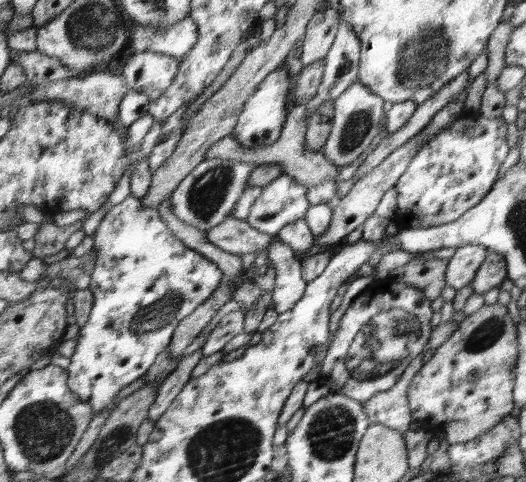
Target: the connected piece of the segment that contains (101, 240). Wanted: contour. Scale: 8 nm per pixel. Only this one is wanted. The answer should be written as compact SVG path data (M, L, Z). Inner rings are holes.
M131 194L127 196L127 199L116 204L104 215L95 231L93 239L93 248L98 250L98 256L95 258L95 265L88 289L92 291L94 295L94 304L92 304L88 322L86 322L83 328L80 328L80 332L76 336L77 345L74 348L74 355L71 357L71 365L69 365L67 370L67 385L71 391L79 395L84 402L88 402L94 414L97 415L98 413L104 413L114 409L114 398L116 398L116 394L118 394L124 386L128 386L130 382L134 382L136 378L140 378L146 370L151 369L151 367L155 365L154 360L170 345L176 326L179 326L184 318L189 317L198 306L212 299L212 294L218 289L220 281L224 276L223 271L220 270L220 267L215 262L212 262L211 259L204 258L204 255L201 255L199 251L192 250L191 247L188 247L182 239L167 226L166 221L164 221L159 214L158 209L146 208L139 198Z

